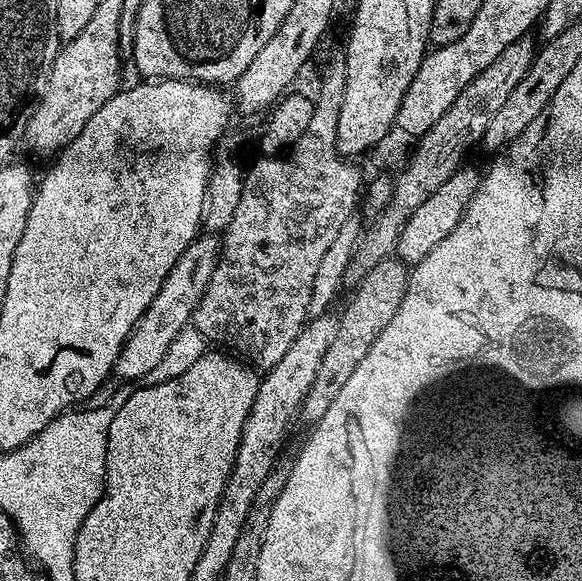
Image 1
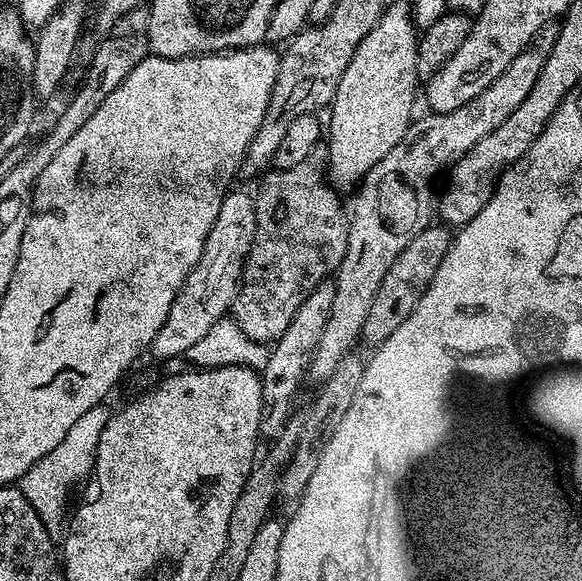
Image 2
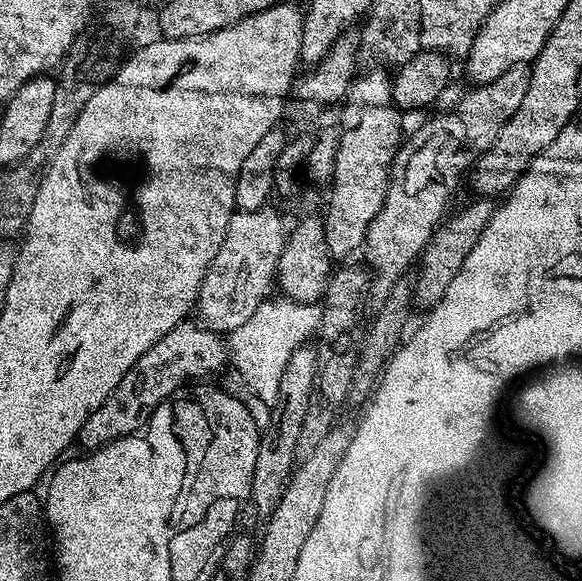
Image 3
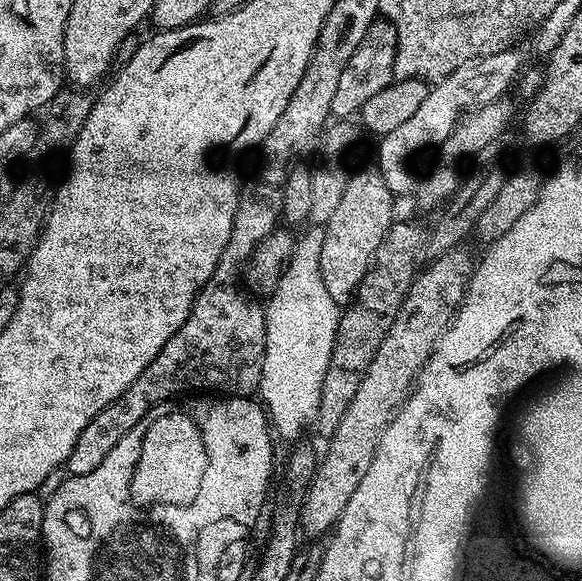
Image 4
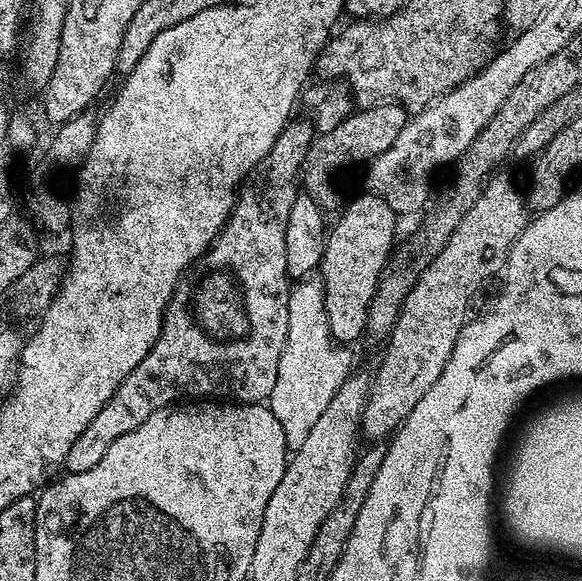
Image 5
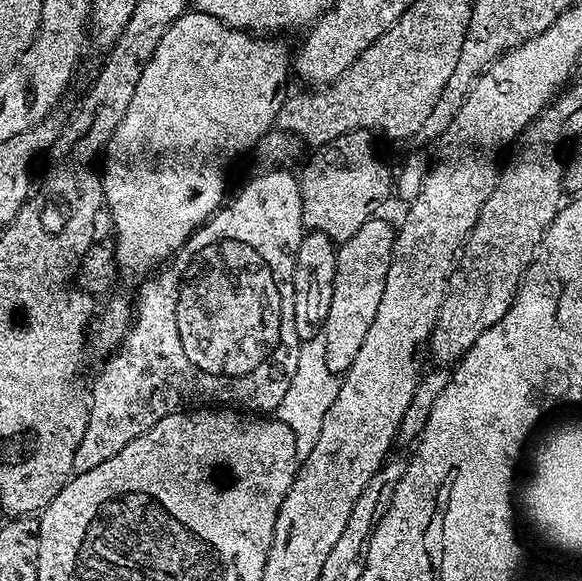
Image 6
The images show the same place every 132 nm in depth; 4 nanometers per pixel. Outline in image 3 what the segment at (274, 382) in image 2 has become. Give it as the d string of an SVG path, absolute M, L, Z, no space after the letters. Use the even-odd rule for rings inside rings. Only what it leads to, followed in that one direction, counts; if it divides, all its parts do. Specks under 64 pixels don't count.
M305 346L298 349L286 366L286 374L282 374L278 405L280 417L276 420L276 428L270 429L269 432L265 431L261 435L258 459L254 462L254 482L252 483L250 504L251 507L256 507L257 514L262 518L270 517L275 511L298 463L296 447L298 446L298 438L302 434L302 422L306 419L306 410L310 406L315 377L315 347Z

